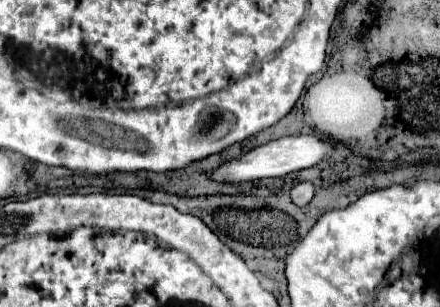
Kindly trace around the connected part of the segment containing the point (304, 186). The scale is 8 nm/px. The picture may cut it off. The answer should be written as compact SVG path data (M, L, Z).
M301 181L291 189L291 199L295 205L305 207L313 199L313 193L315 193L315 185L309 181Z

